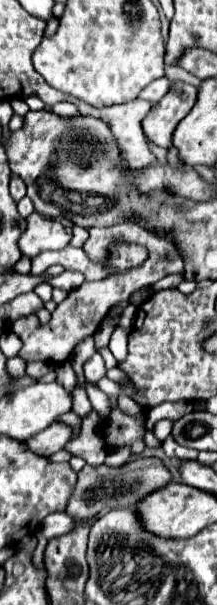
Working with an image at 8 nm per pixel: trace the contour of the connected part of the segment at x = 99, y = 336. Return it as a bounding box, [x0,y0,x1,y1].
[94,310,115,352]

